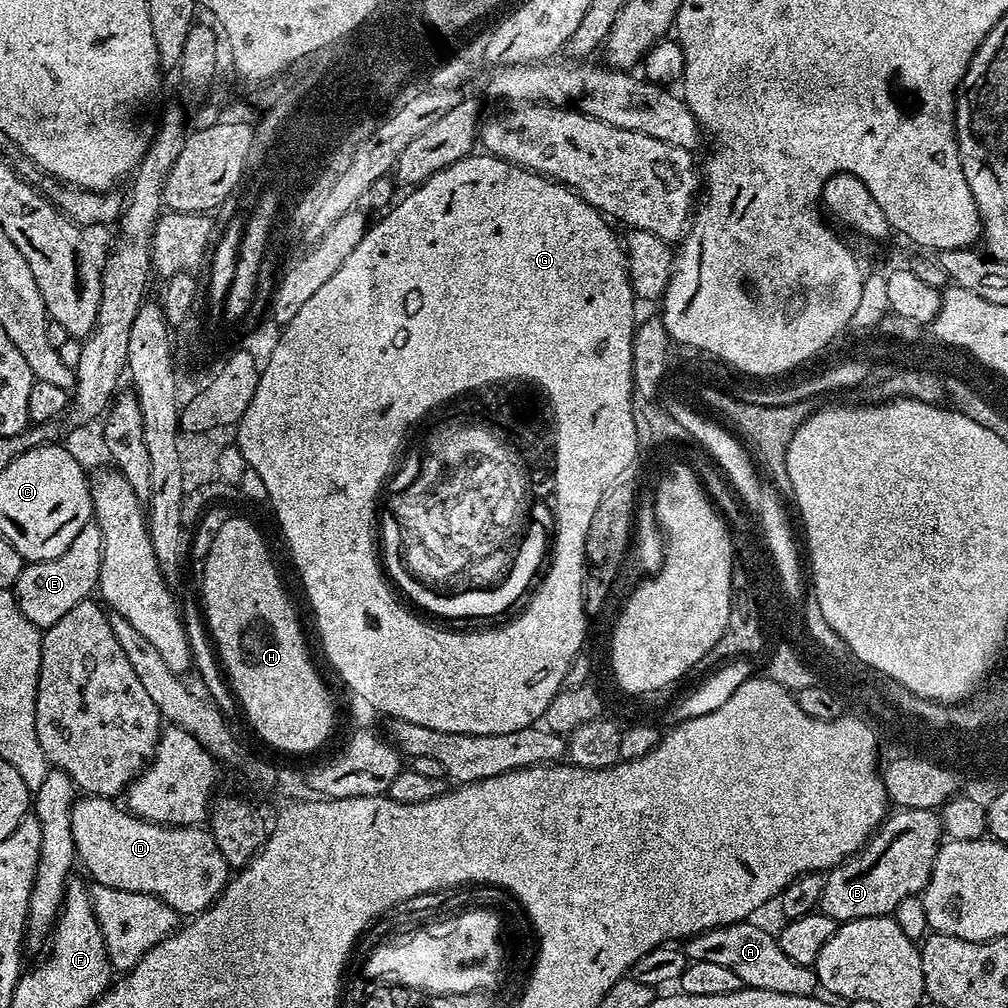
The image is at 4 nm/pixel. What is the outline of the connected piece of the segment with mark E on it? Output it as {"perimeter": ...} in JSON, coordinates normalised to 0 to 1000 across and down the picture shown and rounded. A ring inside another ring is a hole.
{"perimeter":[[[94,518],[79,527],[77,534],[58,554],[25,559],[14,580],[16,600],[20,608],[36,623],[47,625],[63,613],[77,597],[88,594],[96,586],[101,562],[101,530]]]}

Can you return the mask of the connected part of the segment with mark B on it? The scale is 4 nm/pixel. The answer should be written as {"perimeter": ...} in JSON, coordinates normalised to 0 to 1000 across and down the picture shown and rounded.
{"perimeter":[[[894,802],[878,810],[852,845],[817,869],[813,904],[830,915],[885,909],[895,891],[913,889],[927,863],[935,836],[933,811],[924,802]]]}

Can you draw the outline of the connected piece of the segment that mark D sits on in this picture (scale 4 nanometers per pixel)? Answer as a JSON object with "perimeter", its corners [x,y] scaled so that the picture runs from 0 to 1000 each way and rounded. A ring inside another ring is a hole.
{"perimeter":[[[80,789],[71,800],[71,831],[75,840],[75,852],[92,870],[94,876],[109,879],[113,883],[129,883],[149,887],[165,899],[172,901],[180,910],[189,911],[195,905],[207,901],[222,883],[228,872],[228,862],[216,835],[202,819],[176,819],[154,817],[137,812],[126,801],[115,799],[114,793],[106,790]]]}

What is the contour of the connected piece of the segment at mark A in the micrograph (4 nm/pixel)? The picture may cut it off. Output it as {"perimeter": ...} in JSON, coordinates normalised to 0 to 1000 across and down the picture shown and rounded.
{"perimeter":[[[741,915],[693,925],[678,934],[677,939],[684,953],[709,954],[711,958],[721,958],[728,966],[732,966],[735,977],[740,980],[764,982],[768,986],[785,988],[805,988],[812,980],[809,959],[801,960],[787,954],[777,944],[771,930],[760,927],[760,923],[752,923],[752,919]]]}

